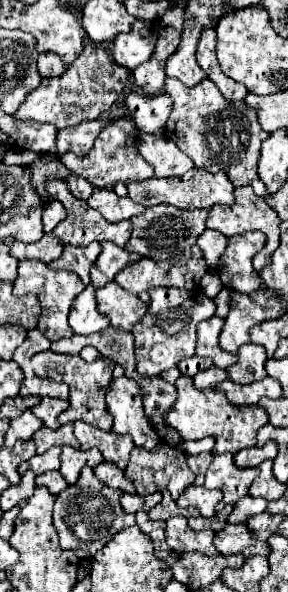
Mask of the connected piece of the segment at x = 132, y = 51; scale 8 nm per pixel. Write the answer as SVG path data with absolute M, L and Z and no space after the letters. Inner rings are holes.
M137 19L129 33L119 33L113 41L113 61L133 71L155 51L155 25Z

